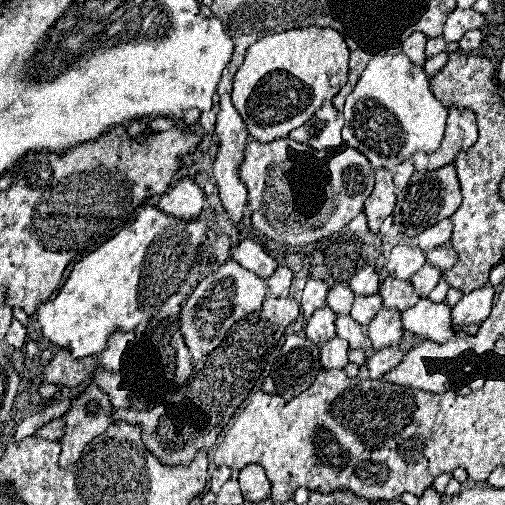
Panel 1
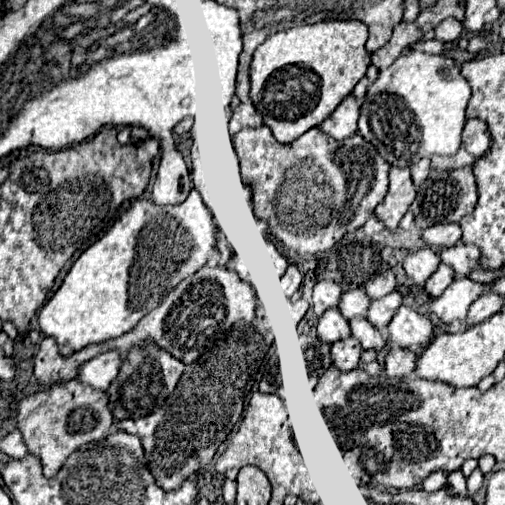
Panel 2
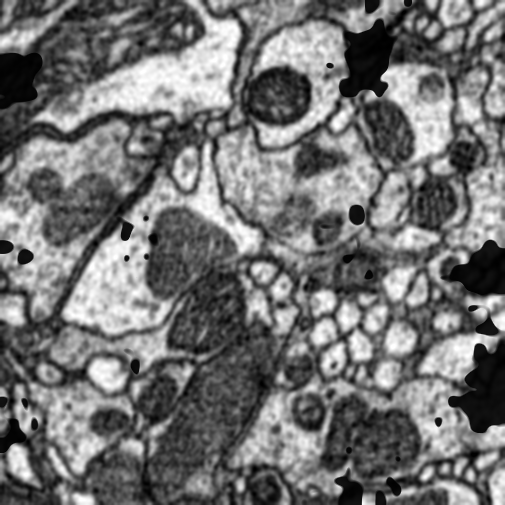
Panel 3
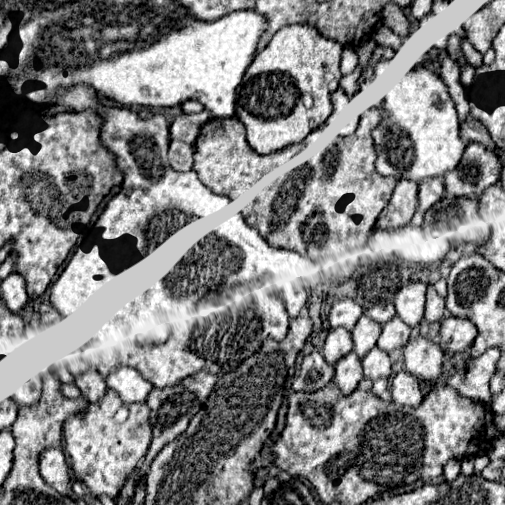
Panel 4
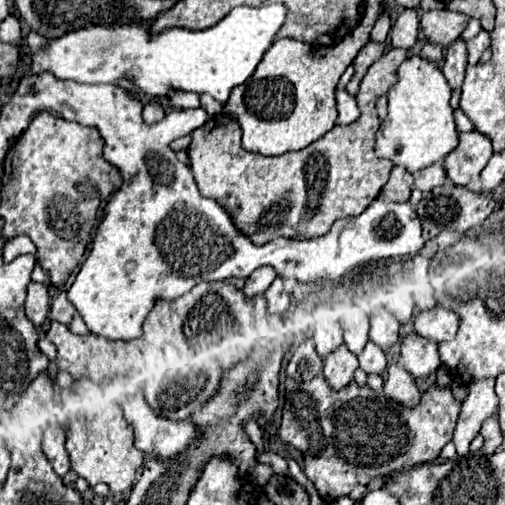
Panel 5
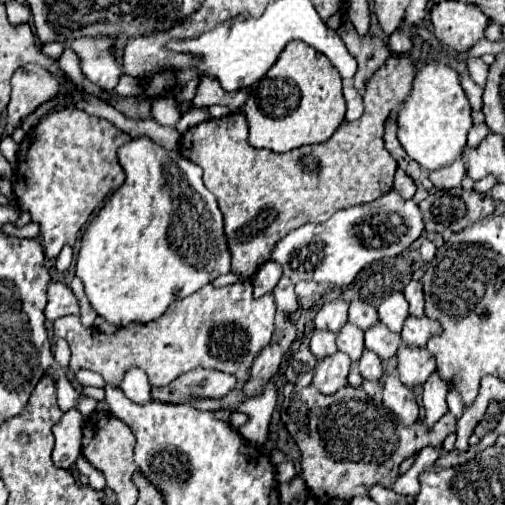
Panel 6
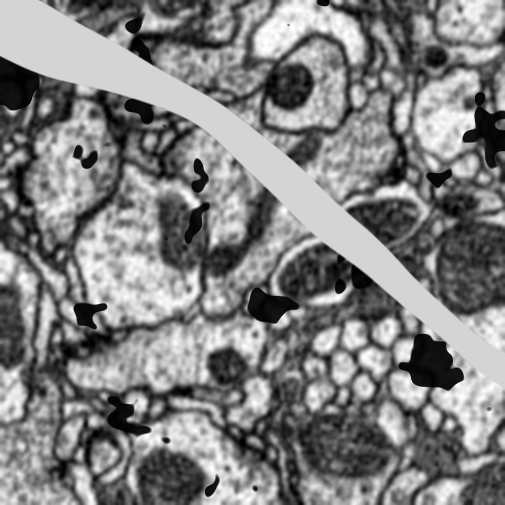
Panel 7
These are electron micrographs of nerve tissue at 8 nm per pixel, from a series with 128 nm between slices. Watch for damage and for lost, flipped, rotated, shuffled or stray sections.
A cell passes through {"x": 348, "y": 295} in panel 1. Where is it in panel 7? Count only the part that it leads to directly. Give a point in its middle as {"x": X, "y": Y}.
{"x": 344, "y": 368}

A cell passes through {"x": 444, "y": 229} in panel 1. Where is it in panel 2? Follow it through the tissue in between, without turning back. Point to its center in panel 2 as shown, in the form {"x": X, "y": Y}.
{"x": 442, "y": 236}

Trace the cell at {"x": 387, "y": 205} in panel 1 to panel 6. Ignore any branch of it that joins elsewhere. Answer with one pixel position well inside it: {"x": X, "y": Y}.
{"x": 403, "y": 185}

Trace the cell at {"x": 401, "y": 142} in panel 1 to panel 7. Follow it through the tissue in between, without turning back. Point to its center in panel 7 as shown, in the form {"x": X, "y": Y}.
{"x": 447, "y": 117}

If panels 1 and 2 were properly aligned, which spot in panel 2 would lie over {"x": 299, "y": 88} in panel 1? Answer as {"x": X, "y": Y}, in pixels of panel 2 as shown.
{"x": 312, "y": 84}

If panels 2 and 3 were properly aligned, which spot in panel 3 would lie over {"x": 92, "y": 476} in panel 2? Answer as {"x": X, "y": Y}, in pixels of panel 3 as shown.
{"x": 107, "y": 471}

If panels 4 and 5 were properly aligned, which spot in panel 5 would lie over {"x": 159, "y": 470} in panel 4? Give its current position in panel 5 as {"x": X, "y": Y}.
{"x": 153, "y": 463}

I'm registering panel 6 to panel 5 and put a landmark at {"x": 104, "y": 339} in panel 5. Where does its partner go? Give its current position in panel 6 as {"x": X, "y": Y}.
{"x": 109, "y": 337}

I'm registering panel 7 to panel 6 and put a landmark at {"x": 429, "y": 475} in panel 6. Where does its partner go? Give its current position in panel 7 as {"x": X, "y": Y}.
{"x": 419, "y": 491}

